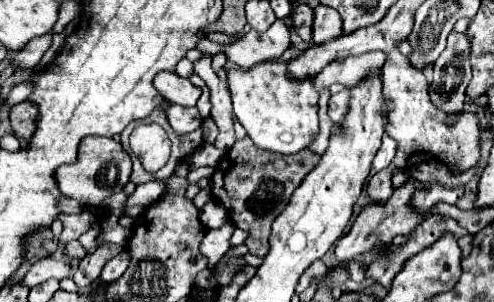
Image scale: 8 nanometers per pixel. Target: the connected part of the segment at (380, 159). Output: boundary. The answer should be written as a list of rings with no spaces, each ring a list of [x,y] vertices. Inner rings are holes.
[[[384,134],[382,146],[380,146],[380,150],[378,150],[378,154],[376,154],[374,162],[372,162],[374,170],[384,170],[392,162],[394,156],[396,156],[396,142],[388,134]]]

